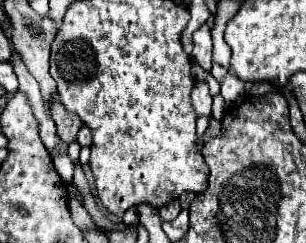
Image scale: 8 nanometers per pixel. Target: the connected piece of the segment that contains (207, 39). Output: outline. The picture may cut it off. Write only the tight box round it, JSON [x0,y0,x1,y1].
[191,24,213,70]

